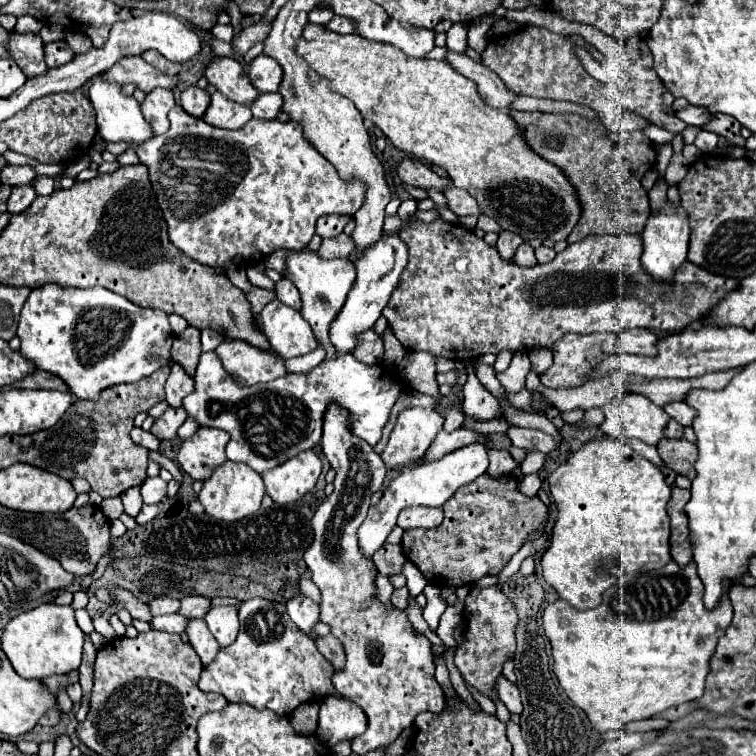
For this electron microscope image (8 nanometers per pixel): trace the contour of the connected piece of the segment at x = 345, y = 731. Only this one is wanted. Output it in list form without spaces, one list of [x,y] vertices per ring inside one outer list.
[[[337,694],[319,700],[317,736],[325,744],[335,746],[341,740],[351,740],[353,736],[365,732],[365,728],[367,720],[363,710],[351,700]]]

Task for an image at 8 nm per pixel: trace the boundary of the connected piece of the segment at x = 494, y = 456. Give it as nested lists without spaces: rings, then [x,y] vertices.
[[[489,448],[489,468],[487,474],[493,478],[501,478],[511,474],[513,468],[517,468],[519,464],[509,456],[507,450],[497,450],[497,448]]]

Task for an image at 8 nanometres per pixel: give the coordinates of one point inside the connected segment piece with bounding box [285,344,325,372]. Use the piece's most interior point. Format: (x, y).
(305, 363)

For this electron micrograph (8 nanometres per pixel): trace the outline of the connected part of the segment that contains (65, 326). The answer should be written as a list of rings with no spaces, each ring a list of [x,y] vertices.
[[[47,284],[45,288],[31,290],[23,304],[17,336],[21,340],[21,356],[25,356],[37,370],[49,372],[61,378],[77,400],[99,400],[105,388],[115,384],[127,384],[153,374],[157,368],[171,364],[169,350],[173,344],[173,332],[167,314],[161,310],[141,308],[127,298],[109,292],[107,288],[57,288]]]

